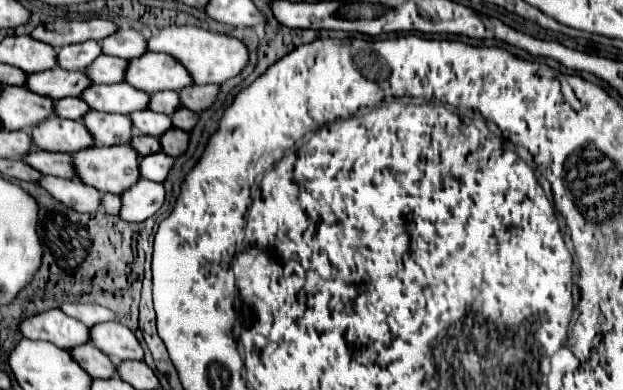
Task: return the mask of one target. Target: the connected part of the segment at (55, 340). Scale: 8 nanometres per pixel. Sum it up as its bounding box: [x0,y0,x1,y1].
[21,308,91,350]

